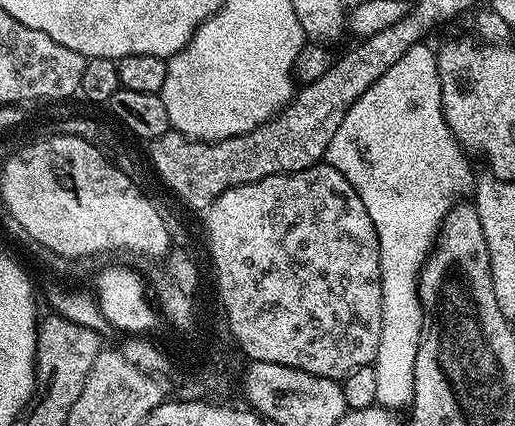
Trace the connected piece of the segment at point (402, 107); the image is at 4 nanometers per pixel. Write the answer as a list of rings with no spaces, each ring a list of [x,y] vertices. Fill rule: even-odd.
[[[419,45],[408,49],[408,53],[404,53],[404,57],[400,57],[400,61],[393,63],[348,109],[348,113],[344,117],[340,129],[336,129],[336,137],[332,137],[332,141],[328,145],[325,158],[328,160],[329,166],[335,167],[346,178],[348,185],[352,185],[352,189],[356,189],[360,201],[364,201],[364,209],[368,209],[368,217],[372,217],[372,225],[376,229],[376,237],[380,245],[382,328],[380,329],[380,345],[378,346],[378,352],[372,364],[376,373],[376,404],[387,409],[399,409],[398,407],[406,409],[414,401],[416,353],[418,352],[418,342],[422,340],[422,330],[418,328],[418,309],[422,306],[422,302],[418,296],[418,275],[422,272],[422,265],[427,262],[428,256],[435,246],[436,236],[439,234],[442,220],[446,218],[447,213],[459,202],[454,198],[454,195],[457,195],[460,200],[463,198],[463,195],[458,192],[458,183],[466,183],[466,179],[474,183],[476,179],[475,172],[470,168],[469,161],[471,162],[471,160],[468,158],[467,152],[464,150],[462,144],[454,140],[454,135],[448,129],[446,118],[442,112],[442,94],[440,93],[437,54],[433,50],[429,51],[426,45]]]

